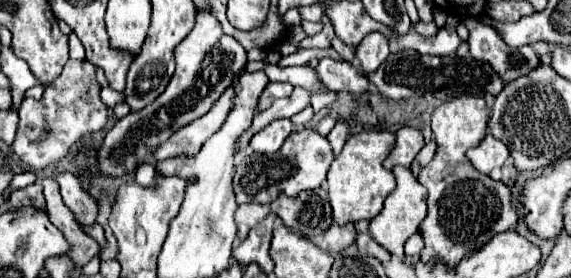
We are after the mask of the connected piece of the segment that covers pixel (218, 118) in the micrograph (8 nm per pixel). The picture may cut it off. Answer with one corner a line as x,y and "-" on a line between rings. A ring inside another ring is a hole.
234,84
230,88
226,88
226,92
214,102
214,106
210,108
210,112
206,116
180,128
162,146
158,146
158,150
156,150
158,160
168,160
168,158
176,158
176,156
194,156
194,152
198,152
198,148
202,148
202,144
214,132
218,132
218,128
224,124
224,120
230,112
232,98
234,98

